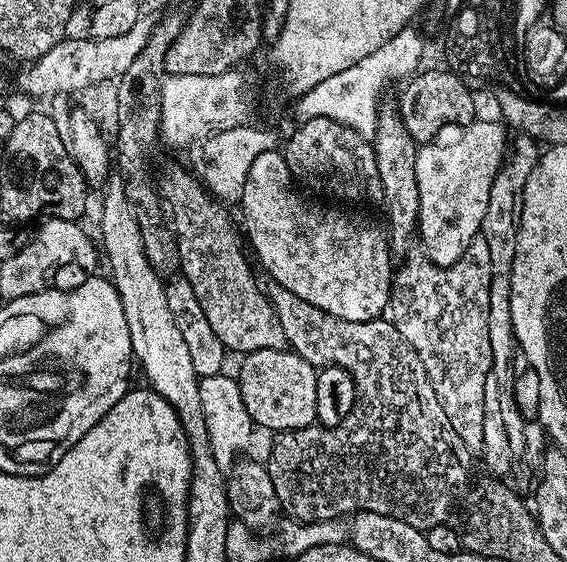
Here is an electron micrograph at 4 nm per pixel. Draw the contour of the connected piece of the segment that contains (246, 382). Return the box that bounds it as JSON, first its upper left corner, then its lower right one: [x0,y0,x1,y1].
[236,350,319,432]

